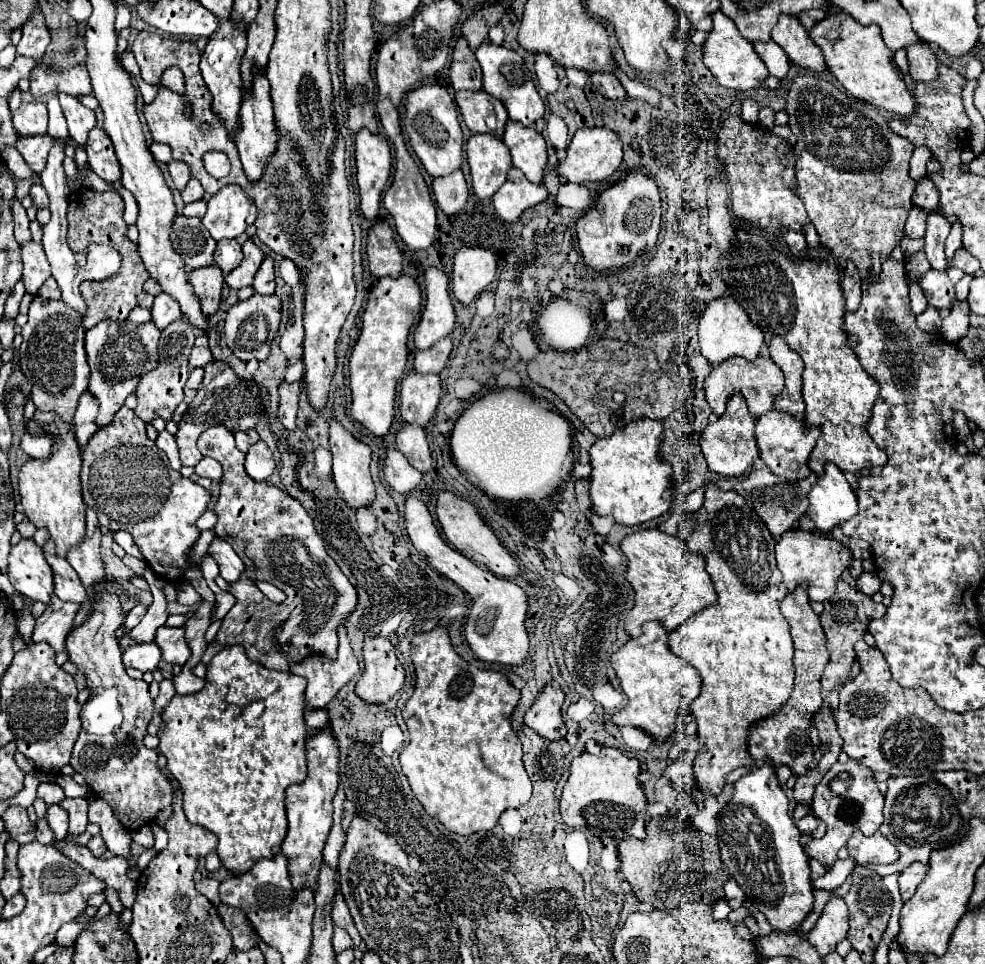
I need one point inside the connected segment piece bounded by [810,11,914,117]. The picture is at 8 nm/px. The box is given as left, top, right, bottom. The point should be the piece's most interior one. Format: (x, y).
(856, 55)

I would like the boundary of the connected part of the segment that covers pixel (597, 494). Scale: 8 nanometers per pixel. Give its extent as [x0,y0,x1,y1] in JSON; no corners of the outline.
[590,419,670,525]

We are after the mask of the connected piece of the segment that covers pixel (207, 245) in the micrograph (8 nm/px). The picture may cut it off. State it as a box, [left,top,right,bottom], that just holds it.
[172,215,216,273]

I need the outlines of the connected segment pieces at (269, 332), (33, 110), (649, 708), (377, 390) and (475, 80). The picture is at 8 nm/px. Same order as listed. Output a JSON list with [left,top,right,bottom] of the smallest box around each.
[[224,295,280,361],[12,101,48,135],[610,621,692,741],[350,275,422,437],[450,37,482,91]]

